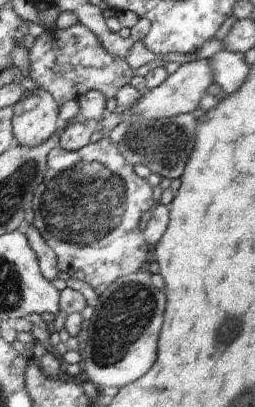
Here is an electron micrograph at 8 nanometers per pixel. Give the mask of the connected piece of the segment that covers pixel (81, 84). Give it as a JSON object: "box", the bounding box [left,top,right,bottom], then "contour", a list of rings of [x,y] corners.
{"box":[29,23,136,105],"contour":[[[80,23],[65,30],[47,29],[36,38],[29,49],[29,68],[29,77],[38,83],[38,88],[49,91],[62,105],[72,99],[78,100],[94,89],[102,91],[108,99],[115,99],[118,91],[131,85],[130,81],[136,75],[125,59],[106,51],[98,36]]]}

